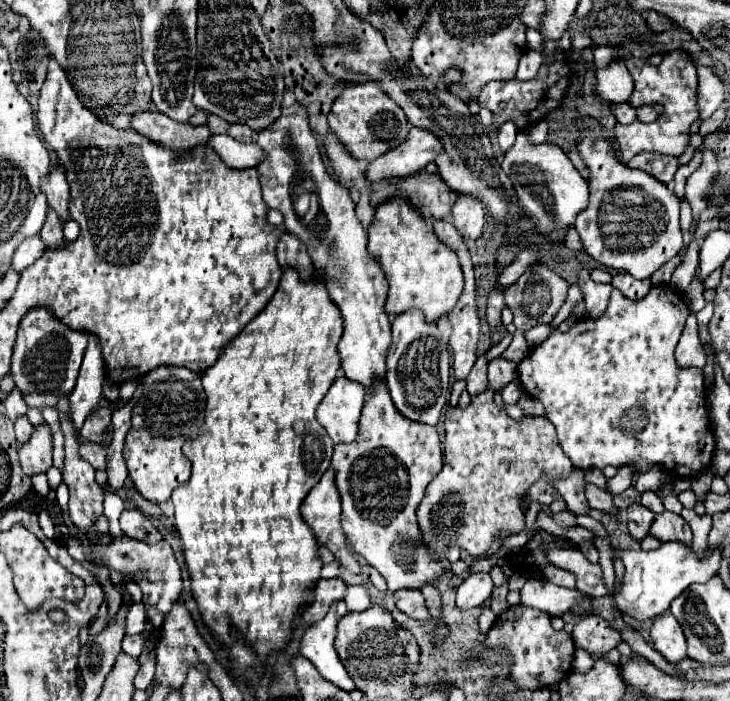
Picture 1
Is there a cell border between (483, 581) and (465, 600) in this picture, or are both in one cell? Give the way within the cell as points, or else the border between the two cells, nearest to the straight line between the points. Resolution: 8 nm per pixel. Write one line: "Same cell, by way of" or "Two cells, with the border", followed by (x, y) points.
Same cell, by way of (473, 587)

